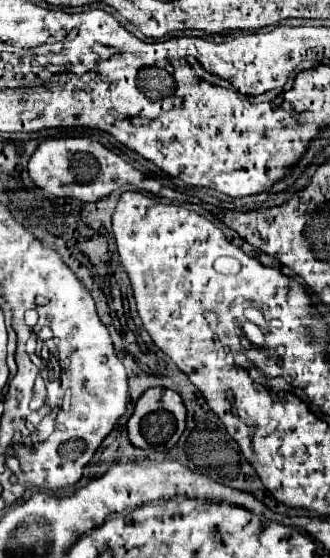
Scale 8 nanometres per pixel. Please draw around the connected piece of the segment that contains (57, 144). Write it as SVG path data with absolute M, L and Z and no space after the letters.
M57 138L39 144L39 148L29 158L29 176L33 182L47 190L53 196L61 198L77 198L83 202L95 202L113 190L135 184L145 176L138 170L133 170L123 158L107 150L103 144L99 146L83 146L89 138Z

